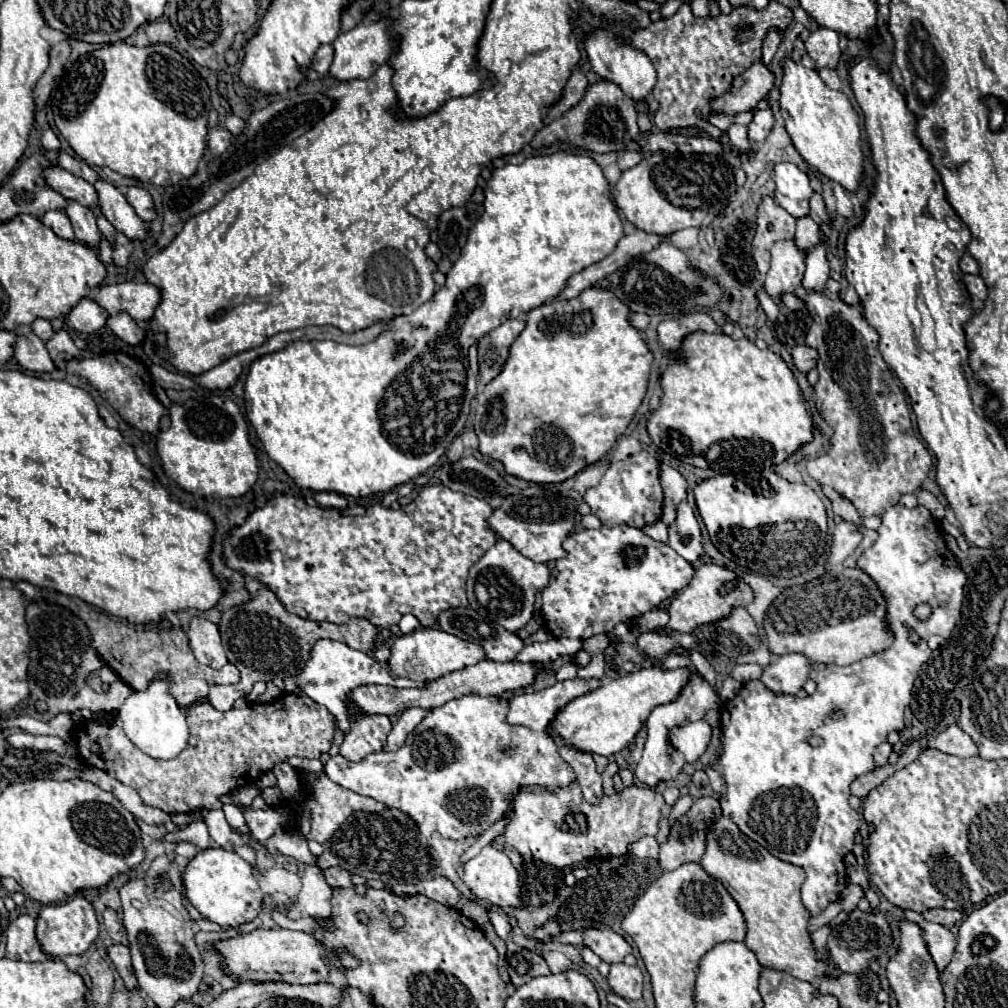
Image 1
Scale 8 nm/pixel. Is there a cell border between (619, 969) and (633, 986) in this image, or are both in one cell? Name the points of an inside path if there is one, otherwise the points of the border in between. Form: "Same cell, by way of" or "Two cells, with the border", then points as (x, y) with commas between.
Same cell, by way of (626, 974)

